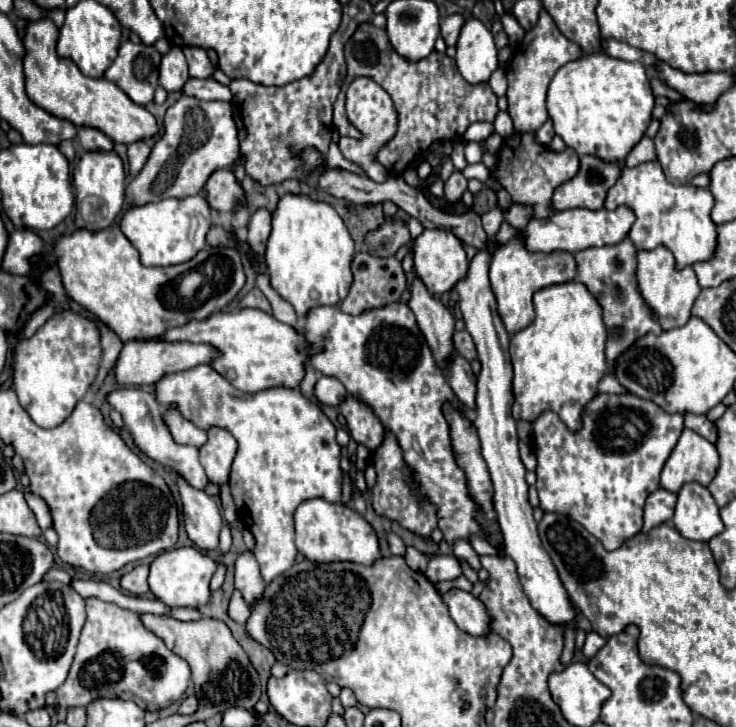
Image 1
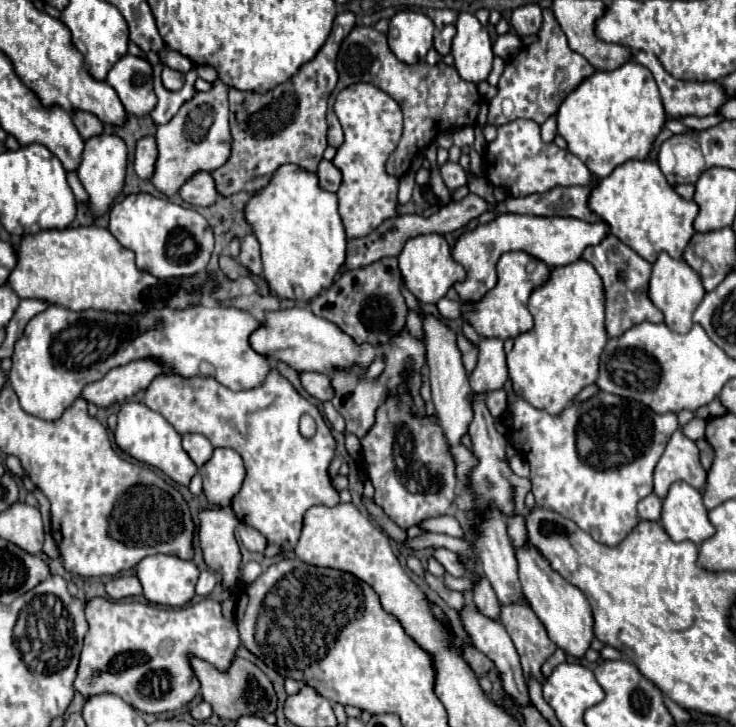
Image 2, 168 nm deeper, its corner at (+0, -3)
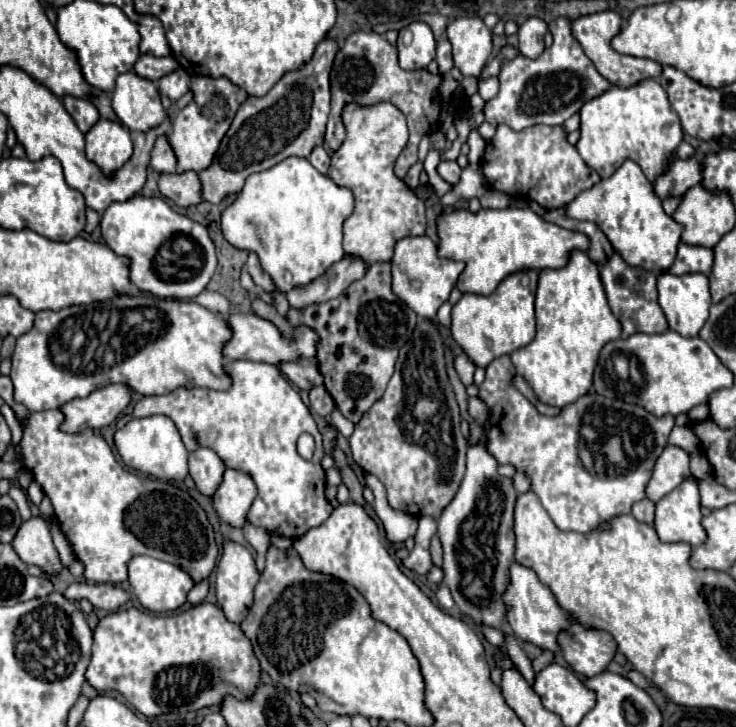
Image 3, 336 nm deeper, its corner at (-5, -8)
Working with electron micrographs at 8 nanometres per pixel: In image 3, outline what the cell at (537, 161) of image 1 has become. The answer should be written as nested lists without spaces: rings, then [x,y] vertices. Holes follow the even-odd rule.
[[[498,126],[494,138],[486,144],[480,166],[490,188],[512,198],[534,200],[548,210],[572,202],[580,192],[600,182],[600,176],[586,166],[578,150],[568,144],[562,126],[532,126],[520,132]]]

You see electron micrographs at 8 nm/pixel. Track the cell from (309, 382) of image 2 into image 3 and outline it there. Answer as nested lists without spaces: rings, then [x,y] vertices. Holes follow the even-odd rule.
[[[284,362],[284,366],[278,366],[278,368],[300,390],[312,390],[314,386],[324,384],[324,376],[320,374],[316,364],[310,364],[310,362]]]

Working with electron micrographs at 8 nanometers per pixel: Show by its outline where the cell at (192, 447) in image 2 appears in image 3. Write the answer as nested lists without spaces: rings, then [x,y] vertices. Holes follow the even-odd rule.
[[[198,448],[190,452],[188,466],[190,466],[190,476],[196,482],[196,488],[204,496],[212,496],[216,486],[220,484],[220,474],[226,468],[220,456],[212,448]]]

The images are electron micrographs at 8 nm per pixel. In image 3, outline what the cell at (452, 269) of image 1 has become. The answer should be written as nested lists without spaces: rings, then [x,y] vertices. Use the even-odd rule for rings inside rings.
[[[428,236],[402,238],[396,242],[392,256],[392,290],[398,298],[404,298],[412,310],[422,318],[434,318],[438,308],[448,300],[450,290],[456,286],[458,276],[464,270],[464,262],[452,262],[438,256],[438,246]]]

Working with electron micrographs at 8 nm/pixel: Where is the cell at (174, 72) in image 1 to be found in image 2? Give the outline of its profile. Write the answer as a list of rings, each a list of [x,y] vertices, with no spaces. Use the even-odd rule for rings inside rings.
[[[163,67],[161,81],[163,81],[165,89],[169,89],[169,91],[179,91],[179,89],[183,87],[183,81],[185,81],[185,77],[183,77],[183,73],[179,73],[179,71],[175,71],[175,69]]]

